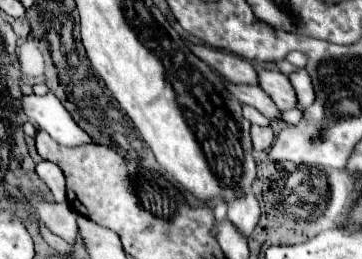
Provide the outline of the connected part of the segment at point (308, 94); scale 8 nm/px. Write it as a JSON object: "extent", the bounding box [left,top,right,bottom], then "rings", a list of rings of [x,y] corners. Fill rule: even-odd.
{"extent":[289,69,313,109],"rings":[[[297,69],[293,73],[289,73],[289,79],[291,79],[291,85],[295,89],[295,95],[299,99],[299,109],[305,109],[313,103],[313,85],[311,85],[311,79],[307,75],[305,69]]]}

